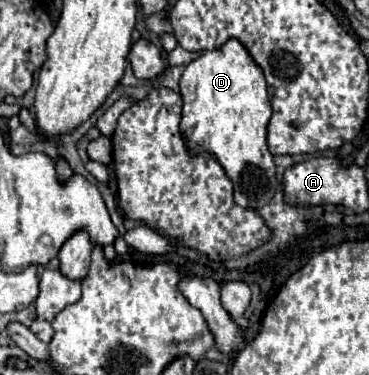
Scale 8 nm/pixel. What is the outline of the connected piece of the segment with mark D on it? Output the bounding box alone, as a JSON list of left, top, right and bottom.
[179,40,279,212]

